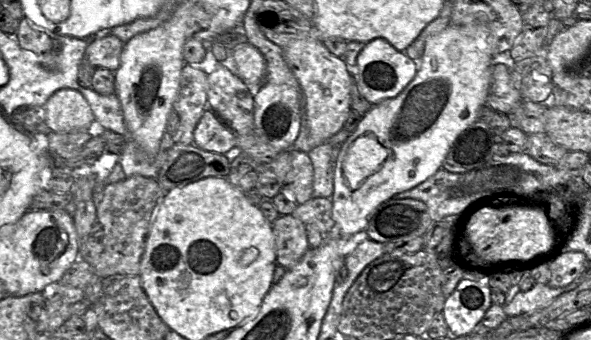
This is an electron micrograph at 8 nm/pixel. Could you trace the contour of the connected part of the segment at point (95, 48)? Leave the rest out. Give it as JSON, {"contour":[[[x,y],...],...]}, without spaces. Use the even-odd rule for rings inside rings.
{"contour":[[[105,34],[89,41],[85,50],[85,59],[95,68],[116,71],[124,43],[112,34]]]}

